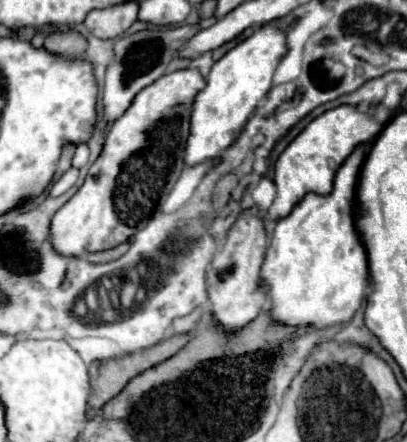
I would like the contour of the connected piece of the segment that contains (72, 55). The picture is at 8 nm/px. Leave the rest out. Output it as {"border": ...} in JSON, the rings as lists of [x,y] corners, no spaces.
{"border":[[[74,30],[52,32],[44,40],[44,48],[50,54],[56,54],[56,56],[62,56],[62,58],[68,58],[68,60],[78,60],[78,58],[84,56],[86,40]]]}

